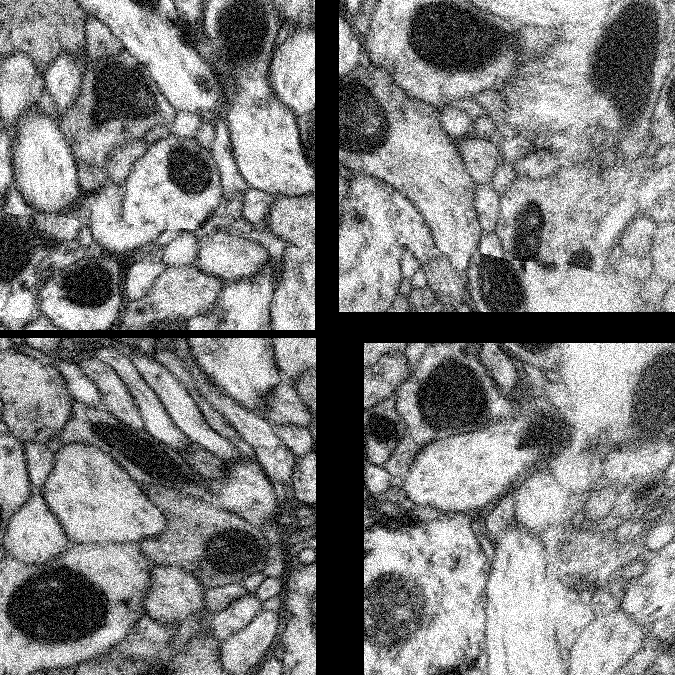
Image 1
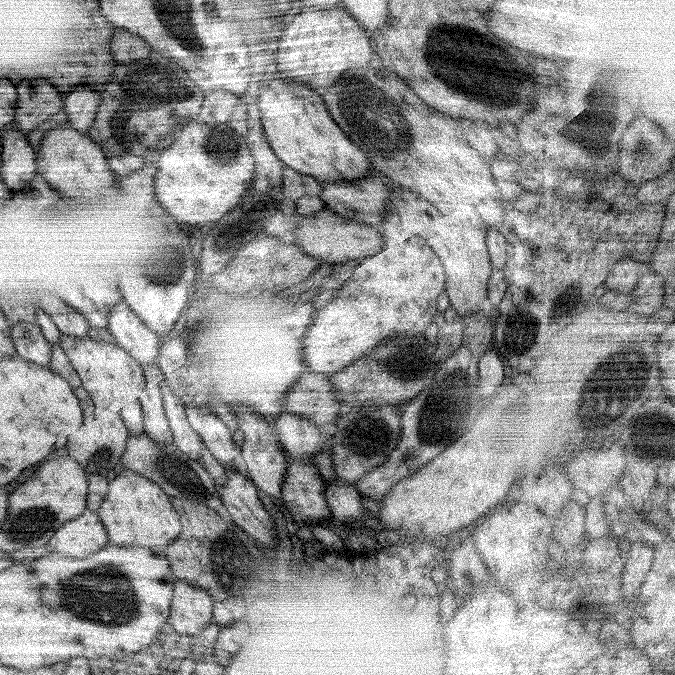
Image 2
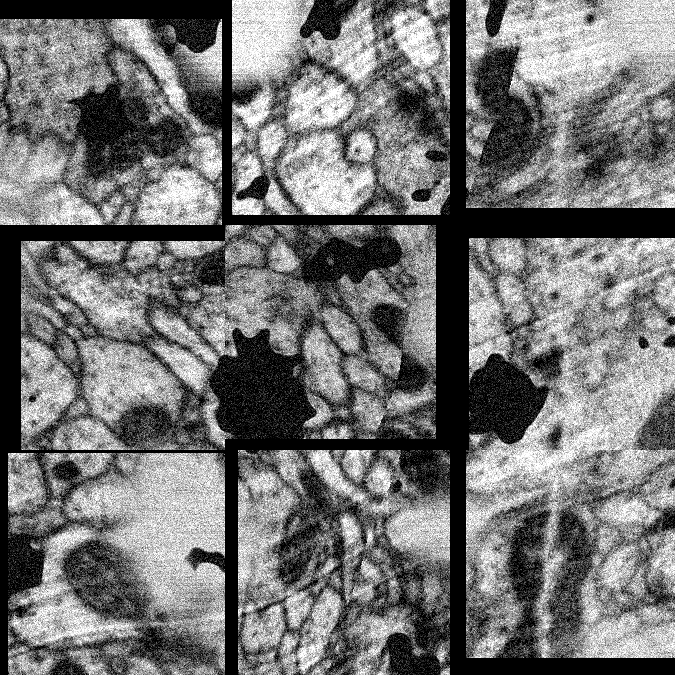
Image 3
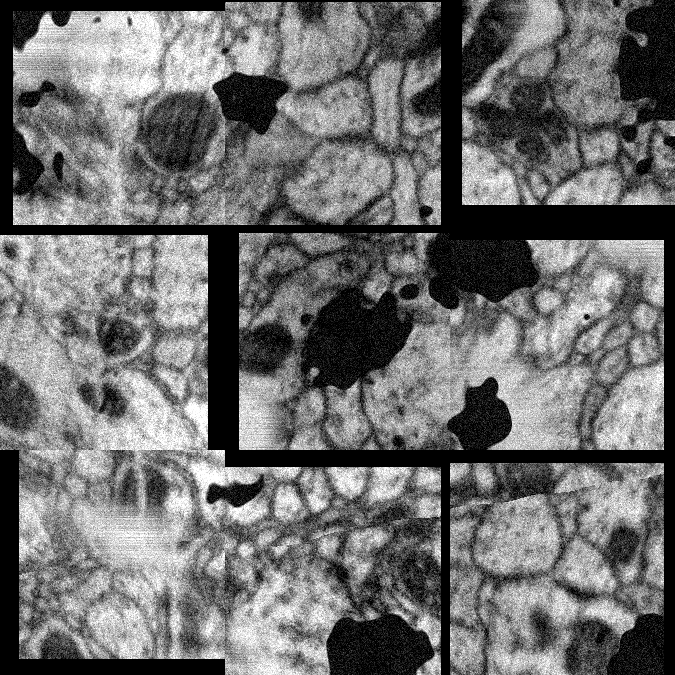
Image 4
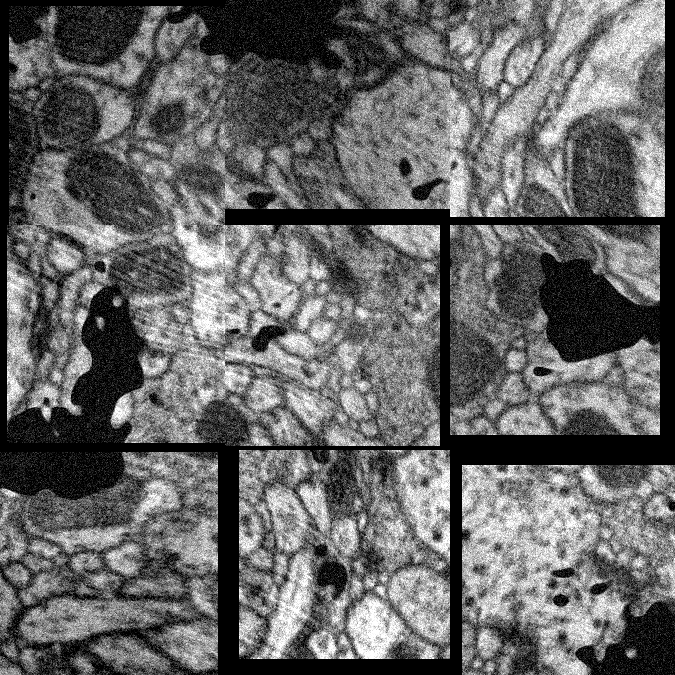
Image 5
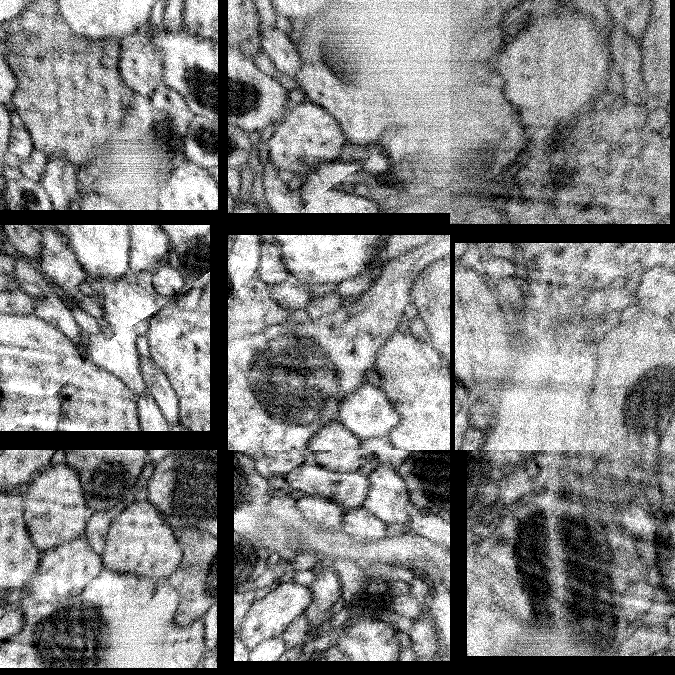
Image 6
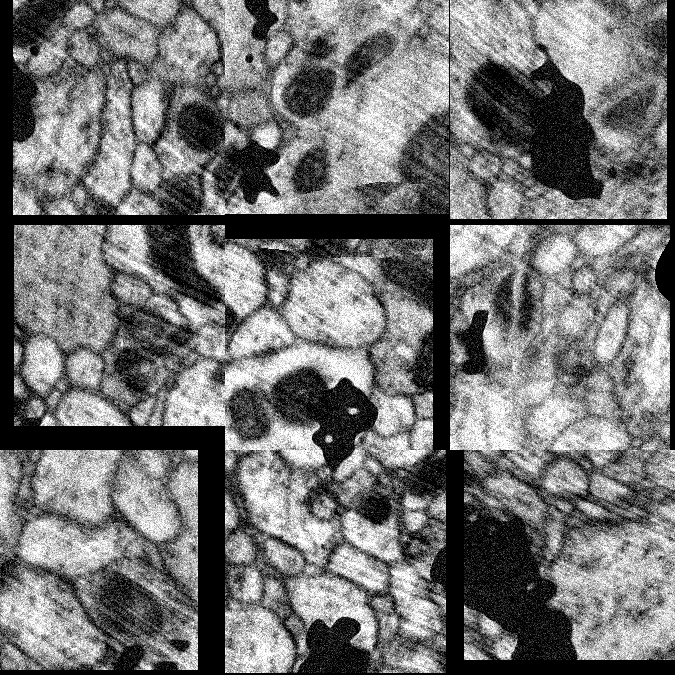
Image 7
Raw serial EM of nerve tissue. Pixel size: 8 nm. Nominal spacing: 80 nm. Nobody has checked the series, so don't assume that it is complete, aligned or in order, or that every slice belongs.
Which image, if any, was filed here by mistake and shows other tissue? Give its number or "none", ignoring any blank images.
5

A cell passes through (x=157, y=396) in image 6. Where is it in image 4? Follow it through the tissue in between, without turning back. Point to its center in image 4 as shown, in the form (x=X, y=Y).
(x=499, y=336)

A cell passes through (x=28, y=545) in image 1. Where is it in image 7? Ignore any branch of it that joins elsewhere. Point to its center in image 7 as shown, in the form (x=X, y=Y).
(x=263, y=332)

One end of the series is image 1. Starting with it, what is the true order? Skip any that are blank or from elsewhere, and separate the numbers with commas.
1, 2, 7, 4, 3, 6

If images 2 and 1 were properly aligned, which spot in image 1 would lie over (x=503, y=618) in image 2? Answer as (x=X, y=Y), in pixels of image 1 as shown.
(x=532, y=577)

